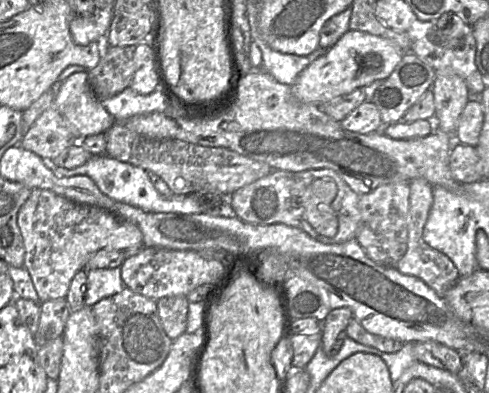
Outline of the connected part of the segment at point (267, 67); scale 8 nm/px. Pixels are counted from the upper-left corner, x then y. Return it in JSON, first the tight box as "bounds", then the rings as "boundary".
{"bounds":[253,27,311,86],"boundary":[[[259,27],[254,29],[253,41],[261,50],[264,70],[281,84],[292,86],[299,74],[311,63],[307,56],[285,54],[273,50],[264,41]]]}

